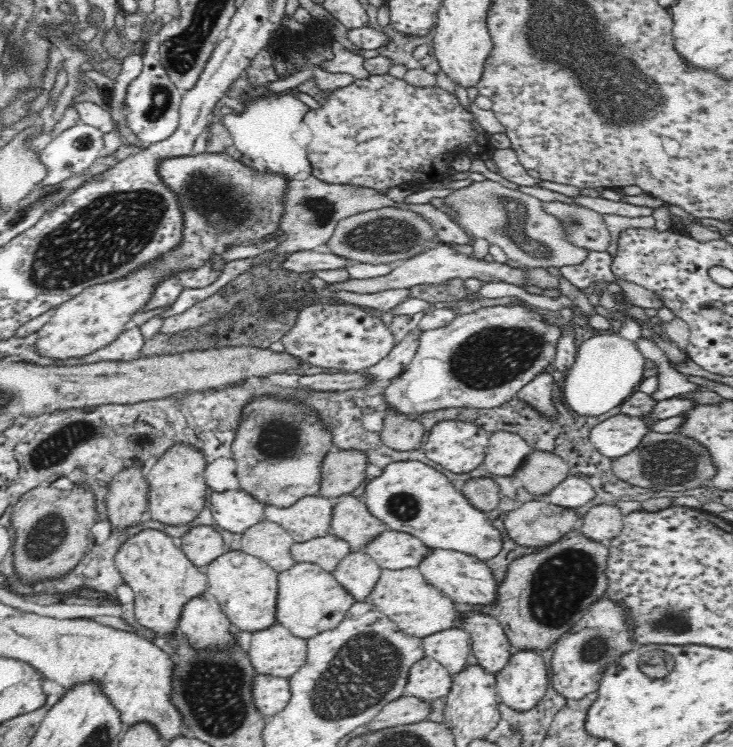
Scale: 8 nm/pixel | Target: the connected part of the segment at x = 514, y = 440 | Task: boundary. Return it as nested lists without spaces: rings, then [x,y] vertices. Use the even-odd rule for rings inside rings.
[[[497,431],[489,436],[489,446],[483,464],[490,474],[512,476],[532,451],[519,435]]]

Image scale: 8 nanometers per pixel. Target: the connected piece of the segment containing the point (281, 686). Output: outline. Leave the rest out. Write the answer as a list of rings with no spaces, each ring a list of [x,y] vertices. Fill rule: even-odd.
[[[257,674],[253,678],[252,696],[254,706],[262,716],[274,716],[284,710],[291,698],[289,679]]]

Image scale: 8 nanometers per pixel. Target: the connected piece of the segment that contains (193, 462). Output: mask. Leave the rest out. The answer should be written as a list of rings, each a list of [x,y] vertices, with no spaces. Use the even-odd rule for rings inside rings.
[[[170,446],[145,477],[149,484],[147,497],[150,518],[172,526],[192,522],[204,510],[204,502],[206,502],[208,487],[203,479],[206,465],[203,452],[195,446]]]

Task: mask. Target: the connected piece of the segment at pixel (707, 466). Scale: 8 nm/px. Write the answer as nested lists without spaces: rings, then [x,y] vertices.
[[[649,431],[640,445],[624,456],[611,459],[612,472],[625,483],[652,488],[656,491],[671,490],[682,492],[690,488],[706,487],[716,474],[707,448],[696,440],[680,435],[678,432],[659,434]]]

